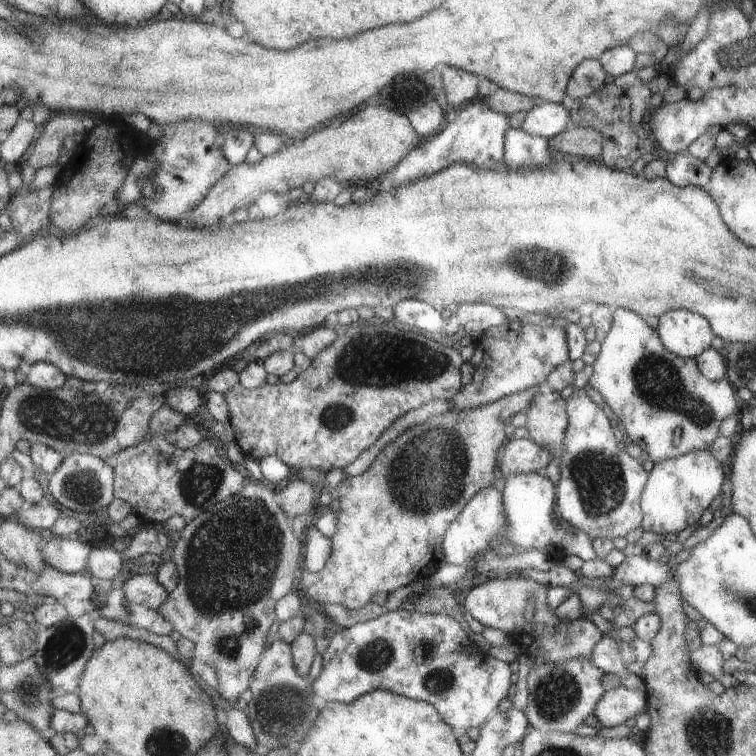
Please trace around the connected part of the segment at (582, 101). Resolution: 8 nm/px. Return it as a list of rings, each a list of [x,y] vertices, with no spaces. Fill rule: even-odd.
[[[603,83],[593,94],[575,99],[567,103],[570,119],[577,124],[577,127],[593,128],[603,134],[603,146],[599,154],[599,162],[607,168],[615,170],[629,170],[633,162],[643,155],[646,148],[655,149],[655,145],[649,140],[639,140],[637,135],[631,131],[629,114],[631,104],[629,98],[625,95],[625,90],[612,83]]]

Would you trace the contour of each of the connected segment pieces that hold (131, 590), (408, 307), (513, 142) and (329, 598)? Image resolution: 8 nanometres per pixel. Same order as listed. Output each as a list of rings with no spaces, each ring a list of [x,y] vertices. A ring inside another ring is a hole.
[[[148,574],[128,578],[122,587],[128,602],[142,604],[155,611],[169,598],[168,589],[157,580],[156,576]]]
[[[411,298],[401,301],[401,304],[393,309],[395,312],[393,318],[399,320],[405,327],[417,328],[418,331],[435,335],[441,328],[443,319],[433,308],[430,304]]]
[[[507,129],[504,136],[502,166],[507,168],[537,168],[549,164],[551,158],[547,153],[546,138],[531,136],[519,129]]]
[[[542,385],[530,387],[501,397],[491,404],[466,410],[445,411],[427,418],[421,424],[407,428],[381,451],[361,475],[345,477],[338,496],[341,508],[337,512],[339,528],[333,536],[333,552],[321,572],[303,569],[300,580],[309,598],[323,607],[341,604],[350,609],[369,606],[375,592],[393,594],[410,582],[425,579],[443,561],[441,540],[455,516],[479,490],[489,487],[497,476],[496,460],[507,437],[504,425],[517,412],[523,412]]]

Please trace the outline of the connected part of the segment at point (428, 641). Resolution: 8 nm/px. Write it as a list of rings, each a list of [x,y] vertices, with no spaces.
[[[404,607],[346,629],[336,628],[331,638],[329,650],[321,654],[322,671],[311,681],[313,695],[325,701],[351,704],[368,692],[387,690],[411,700],[432,704],[452,730],[460,734],[467,728],[481,726],[512,690],[513,674],[508,664],[471,648],[467,644],[467,632],[454,616],[415,612]]]

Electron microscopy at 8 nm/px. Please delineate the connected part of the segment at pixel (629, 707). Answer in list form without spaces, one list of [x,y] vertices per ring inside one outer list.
[[[623,685],[603,692],[593,706],[592,720],[597,728],[611,728],[623,724],[645,706],[644,688],[633,690]]]

